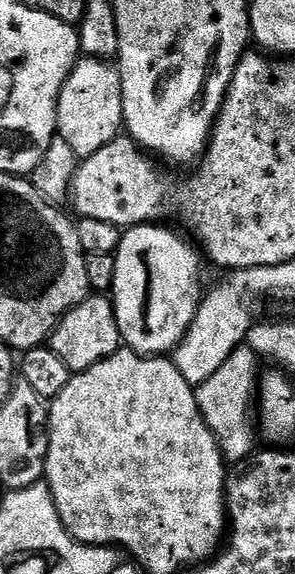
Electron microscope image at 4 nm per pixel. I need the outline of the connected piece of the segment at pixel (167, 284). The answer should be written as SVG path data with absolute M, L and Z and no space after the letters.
M151 223L127 228L114 258L114 314L123 342L135 353L143 355L166 355L173 351L194 322L204 296L204 261L199 250L193 244L186 245L184 238L177 237L162 225L165 224Z

